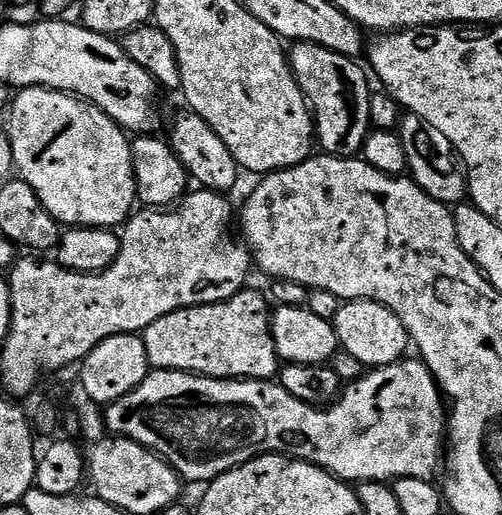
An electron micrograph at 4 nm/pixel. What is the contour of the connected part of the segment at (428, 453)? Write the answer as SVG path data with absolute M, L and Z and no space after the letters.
M400 360L388 366L380 366L364 373L367 374L364 378L357 379L352 386L350 383L340 393L338 399L330 403L326 408L310 406L301 400L297 400L297 396L293 396L275 380L204 378L202 374L188 374L185 370L152 369L148 373L147 379L137 388L133 388L133 392L121 396L121 400L110 403L106 407L107 426L111 429L108 431L112 435L120 438L129 438L137 444L141 444L147 450L152 450L178 472L180 479L187 481L188 478L191 482L203 482L202 484L210 484L215 478L220 478L225 472L237 468L249 460L260 458L262 454L286 454L289 458L299 458L302 462L311 462L315 466L320 466L323 470L329 471L335 477L342 478L348 484L361 482L390 483L396 478L430 479L432 477L431 473L439 466L439 457L442 454L444 457L445 454L445 399L440 391L439 383L435 381L435 377L429 372L429 368L424 362L422 360L414 360L415 362L407 361Z

